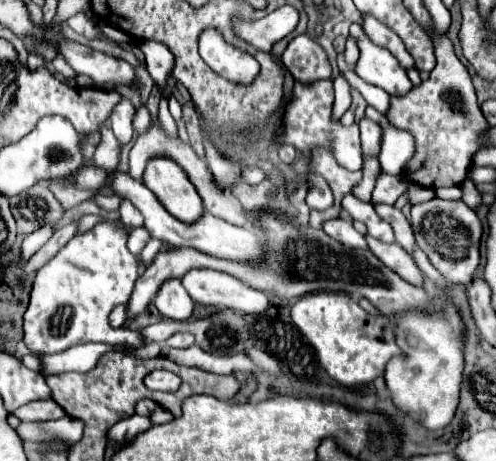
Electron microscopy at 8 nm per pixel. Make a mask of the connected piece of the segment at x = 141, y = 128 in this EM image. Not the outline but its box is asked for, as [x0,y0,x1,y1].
[133,107,151,135]

